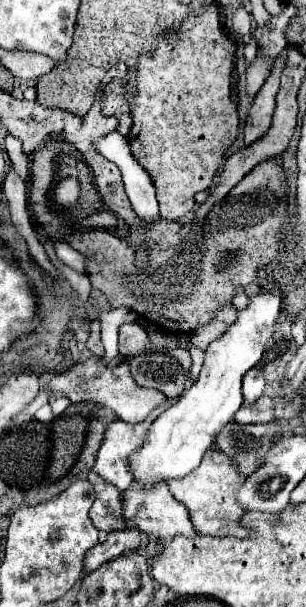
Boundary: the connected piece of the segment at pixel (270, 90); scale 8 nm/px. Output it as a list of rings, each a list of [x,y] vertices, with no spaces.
[[[286,50],[278,56],[278,60],[276,60],[276,64],[272,68],[272,74],[266,78],[264,86],[260,88],[258,96],[254,98],[254,104],[250,108],[250,114],[248,114],[246,126],[244,126],[244,142],[246,142],[246,146],[250,146],[258,138],[262,138],[272,126],[274,98],[276,98],[276,92],[278,92],[280,72],[284,68],[284,62],[286,62]]]

